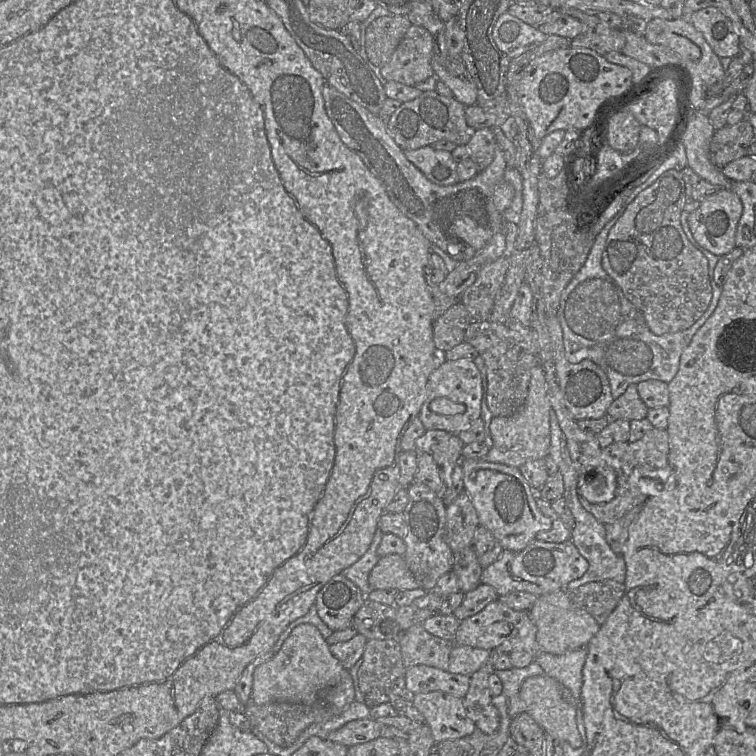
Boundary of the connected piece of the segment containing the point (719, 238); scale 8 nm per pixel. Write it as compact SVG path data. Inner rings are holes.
M720 189L689 213L688 225L702 248L723 256L736 247L735 234L742 212L738 195L730 189Z

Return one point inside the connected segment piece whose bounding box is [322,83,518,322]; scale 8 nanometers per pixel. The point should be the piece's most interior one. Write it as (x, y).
(460, 219)

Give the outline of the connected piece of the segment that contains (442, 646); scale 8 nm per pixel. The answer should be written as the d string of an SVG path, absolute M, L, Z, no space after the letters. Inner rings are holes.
M416 624L401 632L399 645L405 668L426 665L448 671L453 641L427 632L422 624Z

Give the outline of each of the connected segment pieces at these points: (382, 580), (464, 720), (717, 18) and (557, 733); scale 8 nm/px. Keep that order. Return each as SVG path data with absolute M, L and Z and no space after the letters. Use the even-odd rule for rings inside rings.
M389 554L381 557L371 570L368 582L372 590L413 590L419 584L407 566L403 556Z
M441 691L418 693L412 704L423 715L436 745L445 740L468 737L476 729L466 713L463 699L452 694Z
M707 7L687 16L720 58L736 57L740 42L731 21L719 9Z
M543 674L524 680L520 688L520 698L526 705L526 711L544 730L545 735L554 740L565 741L573 748L581 746L581 736L576 725L576 709L562 696L562 684Z

